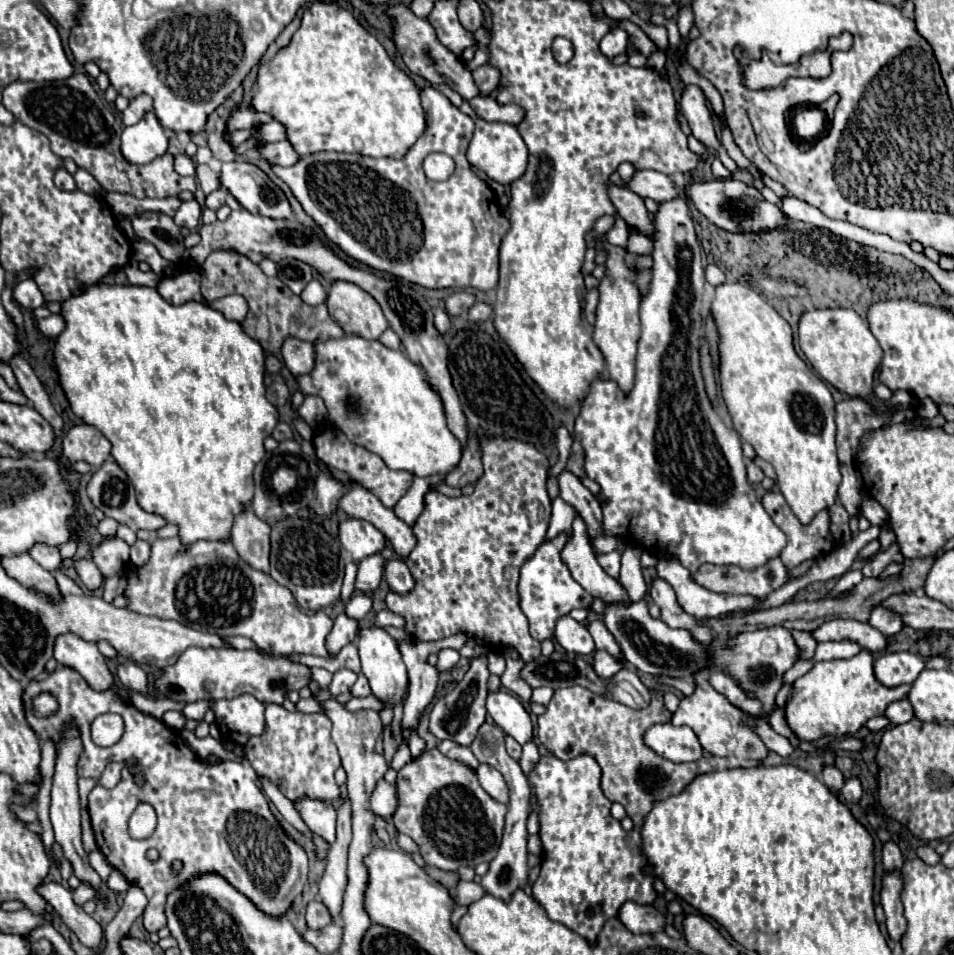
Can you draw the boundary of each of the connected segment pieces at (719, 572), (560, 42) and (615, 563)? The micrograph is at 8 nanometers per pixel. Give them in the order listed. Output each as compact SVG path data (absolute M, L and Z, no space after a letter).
M780 558L768 560L768 564L762 564L760 568L754 568L752 572L744 572L744 568L736 566L714 566L704 564L704 568L698 568L692 572L692 580L696 580L700 586L722 592L722 594L750 594L758 598L766 598L772 590L780 588L788 576L786 566Z
M556 38L554 44L552 44L552 52L554 52L554 58L564 64L564 62L568 62L568 60L572 58L572 54L574 54L572 42L570 42L570 40L564 40L564 38Z
M618 540L618 548L610 554L600 554L598 556L598 564L604 568L604 572L608 572L608 576L612 576L614 580L618 580L620 576L620 556L624 550L624 540Z

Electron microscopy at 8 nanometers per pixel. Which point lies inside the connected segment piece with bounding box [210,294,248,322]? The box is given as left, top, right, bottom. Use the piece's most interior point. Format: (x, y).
(235, 309)

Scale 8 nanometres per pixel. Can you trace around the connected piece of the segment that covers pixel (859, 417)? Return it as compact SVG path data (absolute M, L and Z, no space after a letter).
M848 398L836 404L836 446L840 464L852 464L860 450L860 440L868 432L882 428L888 418L890 416L874 414L870 404L858 398Z

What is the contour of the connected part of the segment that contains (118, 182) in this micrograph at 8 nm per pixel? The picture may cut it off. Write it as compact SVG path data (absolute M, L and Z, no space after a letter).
M74 74L56 82L16 80L2 90L2 102L16 120L36 128L38 132L44 132L56 156L72 158L78 168L88 170L108 192L126 192L136 198L168 198L178 196L184 190L196 190L194 178L184 178L174 172L174 158L170 154L158 156L144 166L134 166L122 158L122 124L118 122L114 110L104 106L104 100L98 96L86 74Z

